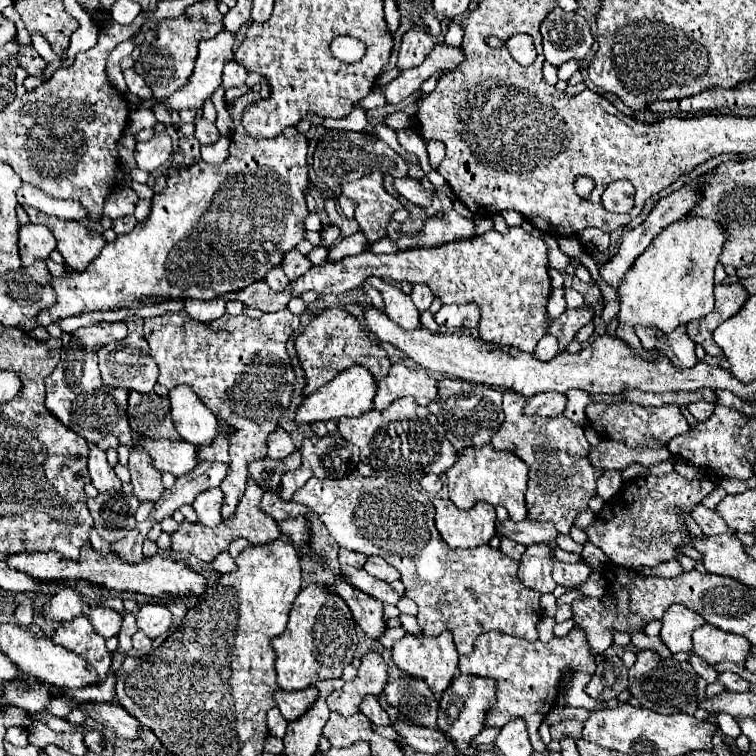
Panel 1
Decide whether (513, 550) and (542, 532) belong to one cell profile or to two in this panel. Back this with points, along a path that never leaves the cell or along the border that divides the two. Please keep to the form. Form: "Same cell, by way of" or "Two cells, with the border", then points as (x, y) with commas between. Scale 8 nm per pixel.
Two cells, with the border (500, 537), (510, 538), (510, 541), (518, 542), (519, 544), (525, 545), (526, 547)

